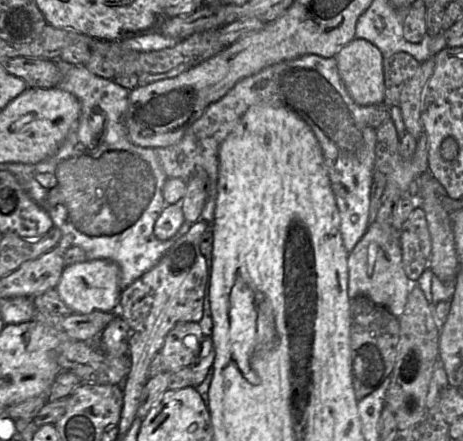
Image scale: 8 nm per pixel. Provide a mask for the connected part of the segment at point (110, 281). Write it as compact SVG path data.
M94 259L65 267L55 289L73 313L89 314L94 311L116 313L122 292L119 280L118 264L109 259Z

